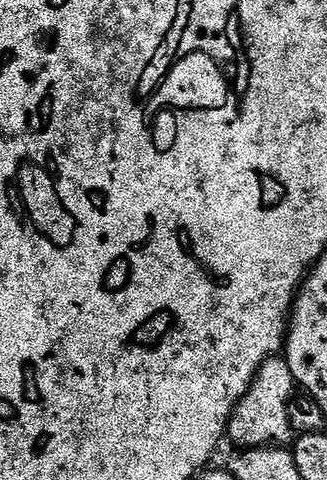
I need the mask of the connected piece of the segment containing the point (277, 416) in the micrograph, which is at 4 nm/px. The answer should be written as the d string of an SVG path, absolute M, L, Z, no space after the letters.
M286 358L267 359L265 365L261 365L257 377L251 382L243 400L235 406L235 412L227 423L226 438L232 439L239 449L290 444L293 439L291 401L296 394L297 384Z

